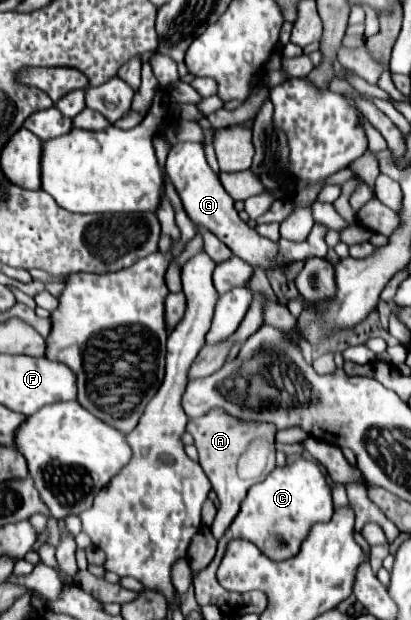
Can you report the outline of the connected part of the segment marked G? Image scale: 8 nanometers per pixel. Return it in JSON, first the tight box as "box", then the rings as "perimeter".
{"box":[165,142,277,268],"perimeter":[[[177,142],[167,156],[165,162],[165,174],[169,176],[169,180],[173,182],[183,208],[187,212],[187,216],[201,228],[213,232],[225,246],[229,246],[229,250],[239,256],[241,260],[249,262],[251,266],[261,266],[261,268],[275,268],[273,256],[277,254],[277,246],[259,236],[253,228],[249,228],[237,214],[235,206],[233,206],[233,198],[225,192],[223,184],[219,182],[219,176],[209,168],[207,160],[205,160],[205,150],[203,144],[197,142]]]}

